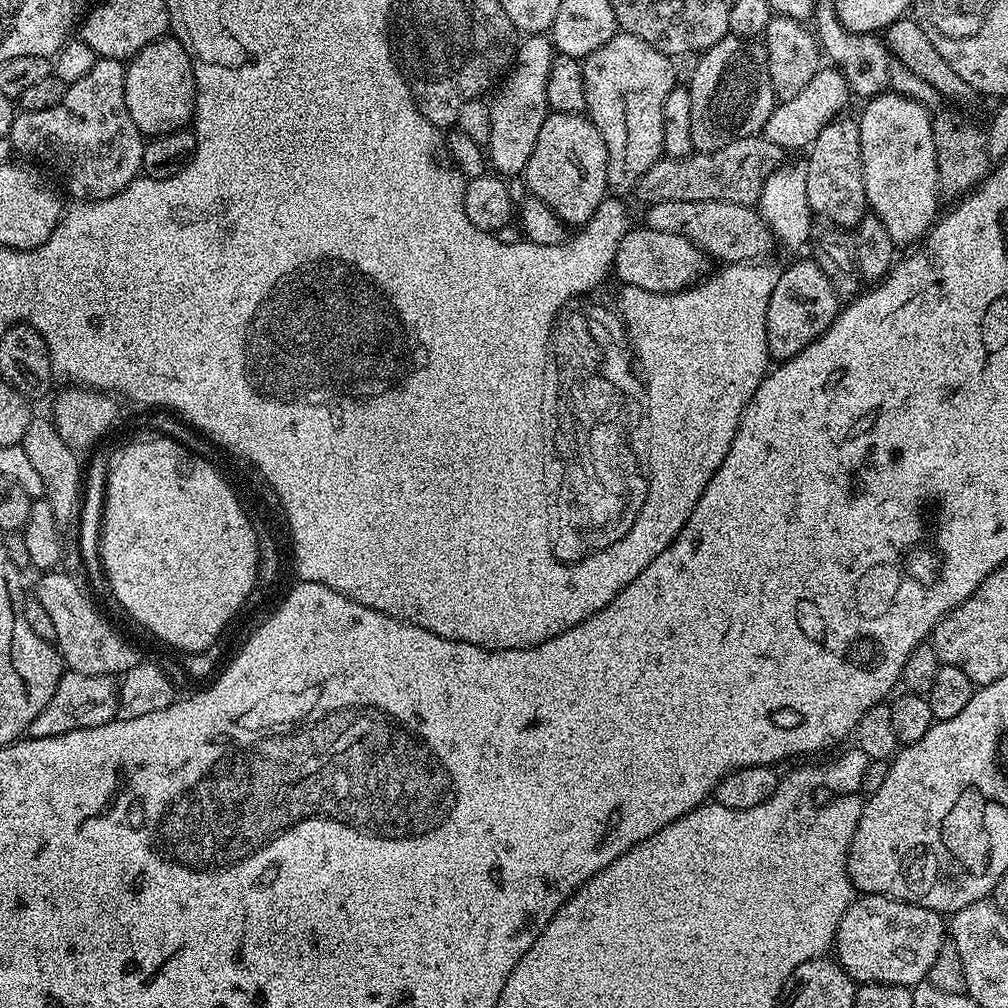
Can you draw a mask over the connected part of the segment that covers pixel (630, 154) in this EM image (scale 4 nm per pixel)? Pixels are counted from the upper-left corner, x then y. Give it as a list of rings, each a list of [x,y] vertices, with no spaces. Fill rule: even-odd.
[[[617,31],[598,50],[583,57],[584,85],[586,86],[586,115],[593,126],[602,134],[608,151],[608,186],[613,193],[631,193],[636,183],[664,156],[662,146],[662,106],[666,106],[666,94],[677,87],[676,72],[672,69],[673,61],[664,53],[654,50],[642,38],[631,36],[629,32]]]

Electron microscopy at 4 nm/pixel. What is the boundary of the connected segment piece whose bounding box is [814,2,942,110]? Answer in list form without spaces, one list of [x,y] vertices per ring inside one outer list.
[[[817,3],[814,13],[814,35],[822,49],[823,55],[828,56],[833,65],[848,82],[849,93],[856,92],[863,98],[871,98],[881,92],[897,92],[903,96],[917,100],[925,108],[932,110],[941,103],[942,97],[934,86],[926,82],[926,78],[919,77],[896,57],[879,35],[870,32],[855,32],[842,26],[836,17],[835,7],[831,3]]]

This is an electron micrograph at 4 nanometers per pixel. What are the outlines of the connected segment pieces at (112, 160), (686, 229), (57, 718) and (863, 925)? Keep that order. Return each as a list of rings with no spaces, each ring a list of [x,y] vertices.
[[[97,58],[90,74],[65,87],[64,97],[62,102],[58,102],[58,106],[50,110],[21,111],[14,118],[12,128],[7,134],[13,149],[17,153],[21,152],[21,157],[31,158],[45,169],[53,168],[60,175],[59,183],[68,196],[73,196],[73,201],[111,201],[112,196],[119,197],[126,190],[126,186],[130,186],[130,182],[134,182],[141,175],[146,137],[138,130],[134,118],[130,118],[130,110],[126,106],[125,67],[125,61],[122,60]]]
[[[721,200],[702,202],[658,202],[647,205],[643,223],[666,234],[678,234],[697,246],[713,261],[724,264],[743,264],[764,258],[774,245],[774,237],[768,223],[763,220],[755,207]]]
[[[65,670],[54,694],[50,697],[50,702],[46,702],[42,714],[38,714],[38,718],[34,718],[34,722],[30,722],[27,735],[31,739],[37,740],[108,724],[111,720],[117,719],[116,707],[119,697],[118,684],[113,677],[78,674],[71,670]]]
[[[860,894],[842,914],[834,941],[835,959],[846,970],[846,974],[857,985],[862,984],[902,984],[916,986],[927,981],[930,966],[938,958],[938,950],[946,943],[946,920],[941,913],[908,900],[894,900],[891,896],[870,896]]]

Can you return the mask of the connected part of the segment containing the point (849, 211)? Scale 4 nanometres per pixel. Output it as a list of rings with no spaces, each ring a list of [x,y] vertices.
[[[841,114],[835,116],[830,123],[822,126],[818,138],[807,149],[808,160],[804,164],[806,174],[806,198],[810,202],[813,213],[821,221],[834,224],[838,228],[855,229],[856,225],[869,211],[866,198],[866,186],[862,178],[862,150],[860,149],[860,121],[855,115]]]

